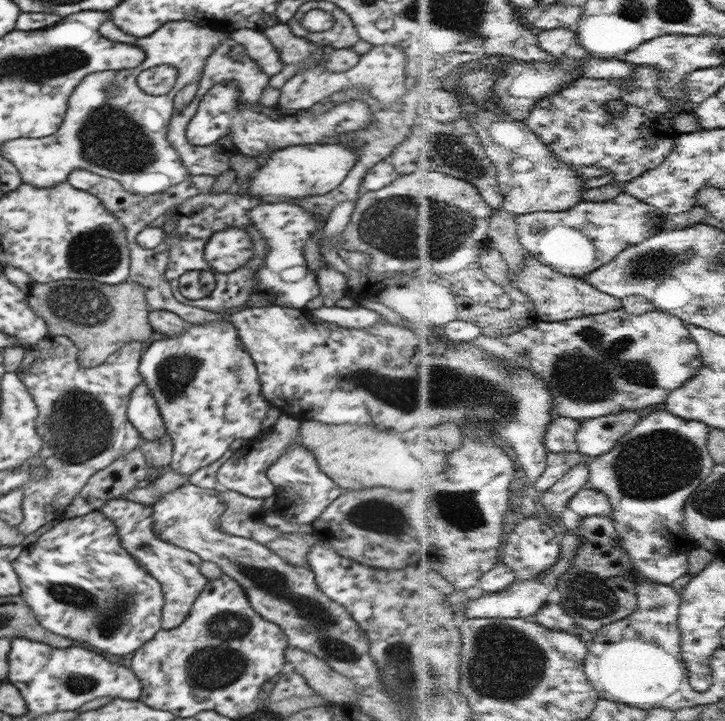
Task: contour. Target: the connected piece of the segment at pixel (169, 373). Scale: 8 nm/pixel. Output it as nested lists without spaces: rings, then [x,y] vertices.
[[[226,316],[222,320],[200,324],[186,322],[181,335],[154,341],[142,354],[138,368],[140,376],[152,393],[173,442],[173,457],[169,466],[184,477],[192,477],[201,468],[216,462],[235,440],[248,441],[262,430],[262,419],[271,405],[261,393],[255,363],[240,342],[236,327]]]

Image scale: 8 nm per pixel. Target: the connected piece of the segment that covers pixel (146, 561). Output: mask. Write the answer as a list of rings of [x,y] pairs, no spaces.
[[[124,498],[106,502],[100,509],[117,526],[121,545],[130,553],[145,571],[161,584],[164,597],[162,609],[162,629],[172,630],[182,625],[193,602],[209,581],[201,572],[201,558],[195,552],[180,548],[162,540],[153,529],[153,508]]]

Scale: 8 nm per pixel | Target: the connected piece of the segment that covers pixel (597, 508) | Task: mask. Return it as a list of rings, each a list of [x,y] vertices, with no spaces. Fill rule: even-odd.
[[[591,486],[585,487],[573,498],[569,502],[569,508],[583,518],[589,516],[613,516],[615,518],[615,508],[611,498],[608,494]]]

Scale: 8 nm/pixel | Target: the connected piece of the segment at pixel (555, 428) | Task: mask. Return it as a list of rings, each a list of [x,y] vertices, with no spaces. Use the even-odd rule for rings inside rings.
[[[558,416],[550,425],[545,438],[549,452],[578,452],[581,450],[577,436],[584,422],[568,416]]]

